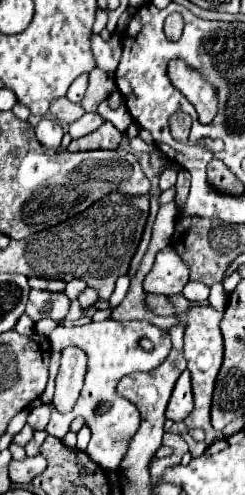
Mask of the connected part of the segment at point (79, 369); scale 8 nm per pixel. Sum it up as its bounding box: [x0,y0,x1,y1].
[53,346,87,411]

